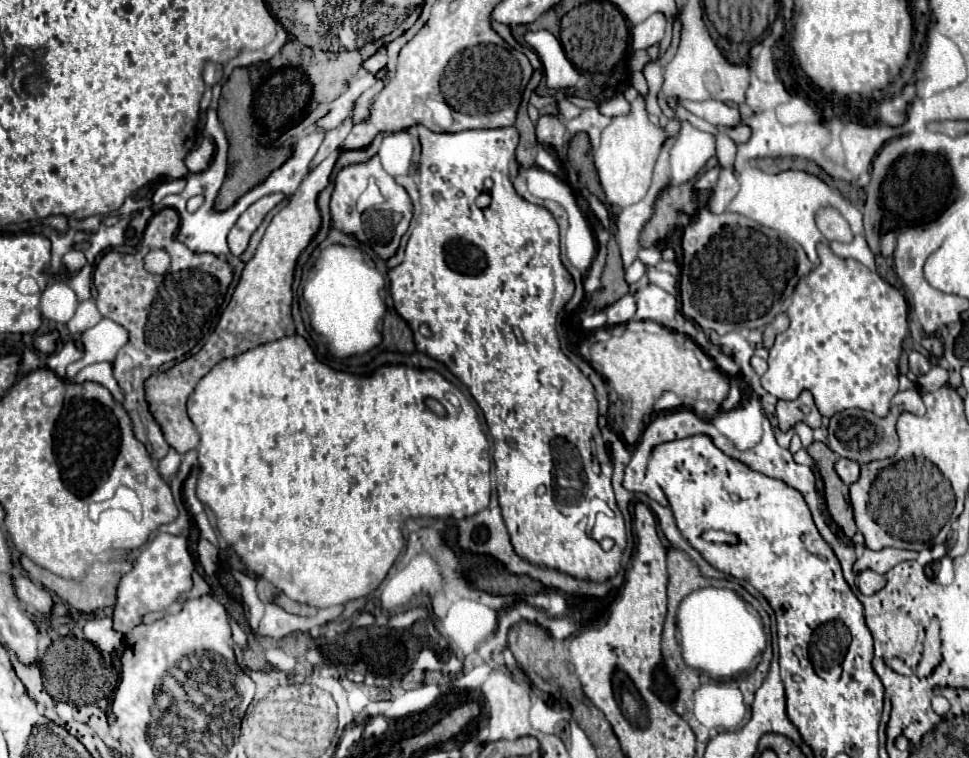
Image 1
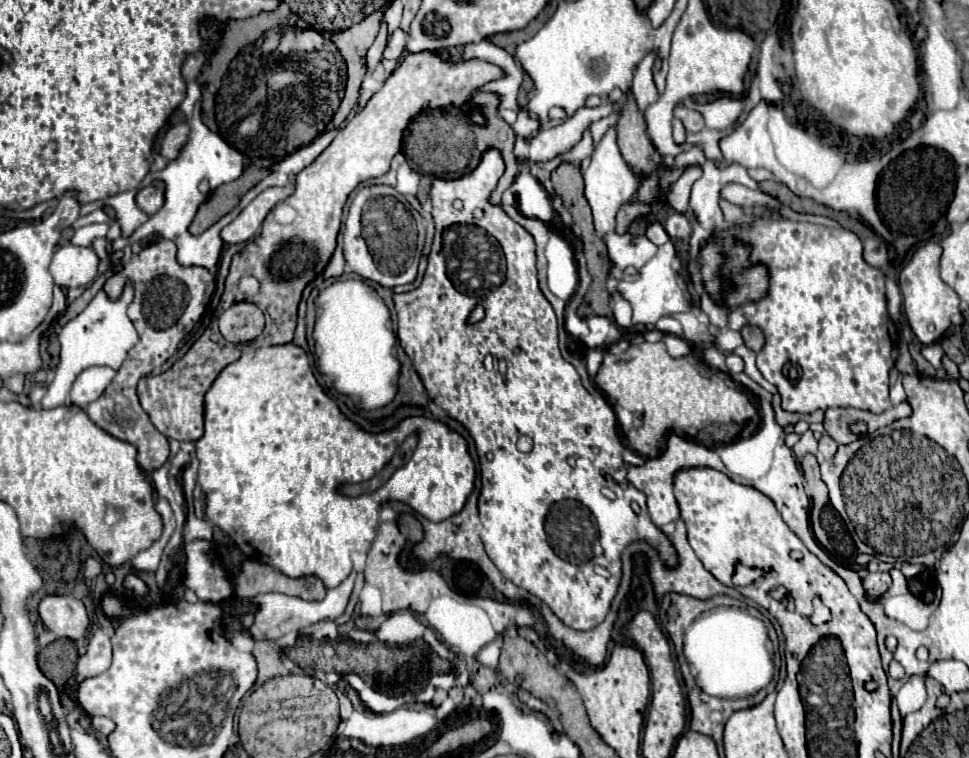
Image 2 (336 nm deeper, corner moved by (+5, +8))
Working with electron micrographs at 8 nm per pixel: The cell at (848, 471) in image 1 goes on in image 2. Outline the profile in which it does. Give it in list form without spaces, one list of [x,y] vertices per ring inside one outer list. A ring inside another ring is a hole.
[[[824,433],[824,435],[820,437],[820,441],[818,441],[818,449],[820,449],[820,455],[822,455],[824,459],[830,459],[830,457],[834,457],[838,445],[836,445],[836,441],[834,441],[828,433]]]

